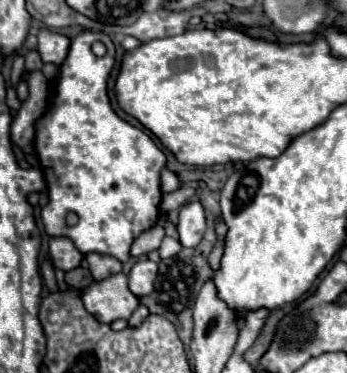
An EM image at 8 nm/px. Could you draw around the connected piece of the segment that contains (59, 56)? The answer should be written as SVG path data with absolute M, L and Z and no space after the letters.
M40 29L37 37L37 50L44 63L60 65L66 59L70 49L70 39L66 35L50 31L50 29Z

